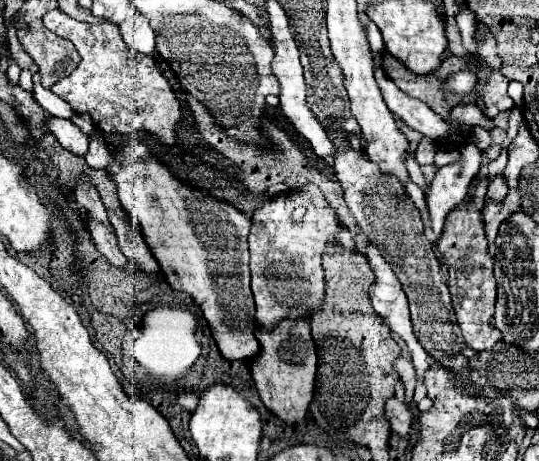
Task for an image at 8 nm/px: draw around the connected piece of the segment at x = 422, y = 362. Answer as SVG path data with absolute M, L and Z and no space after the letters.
M366 245L366 259L368 259L368 265L372 267L374 271L374 285L370 287L370 303L374 307L374 311L388 323L388 327L400 335L412 355L412 363L414 363L414 369L418 373L418 383L416 383L416 391L414 391L414 403L418 403L420 399L426 397L426 387L424 387L424 371L426 371L426 365L430 365L430 355L422 349L422 345L418 343L414 331L412 331L412 321L410 321L410 311L408 311L408 301L406 301L406 295L402 293L402 287L398 285L398 279L394 277L394 271L392 267L382 259L382 255L378 253L376 245Z

